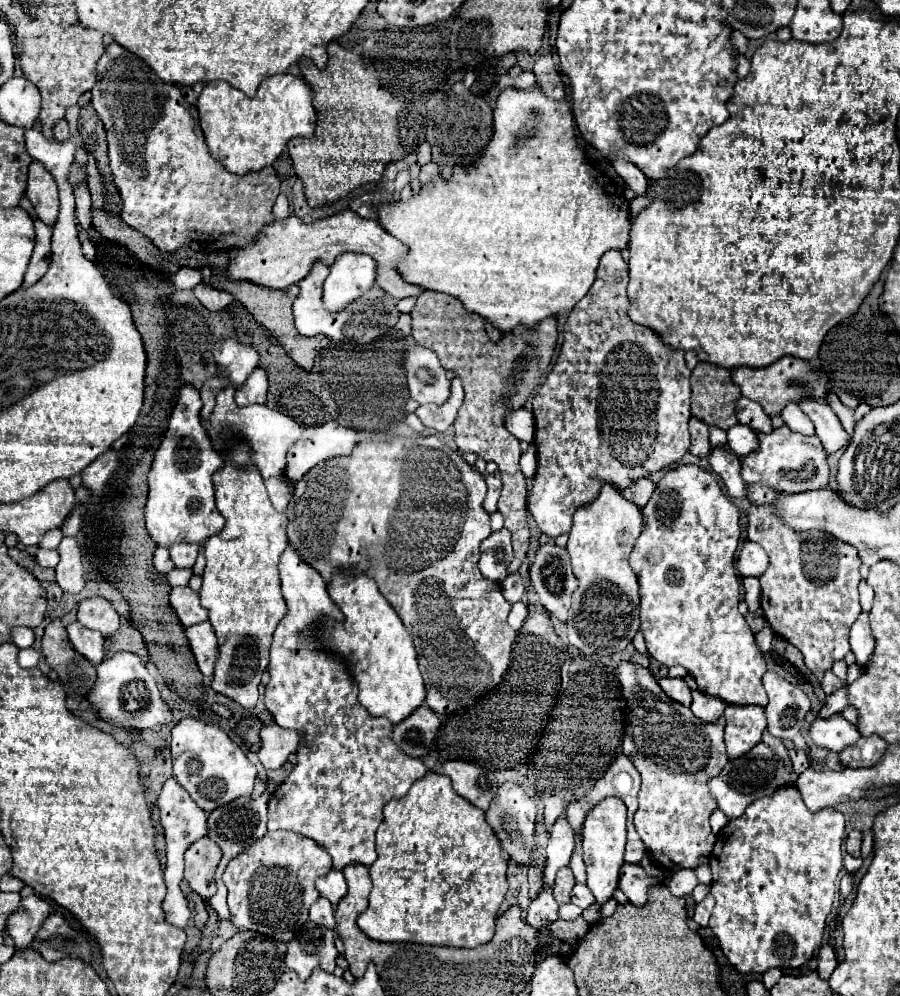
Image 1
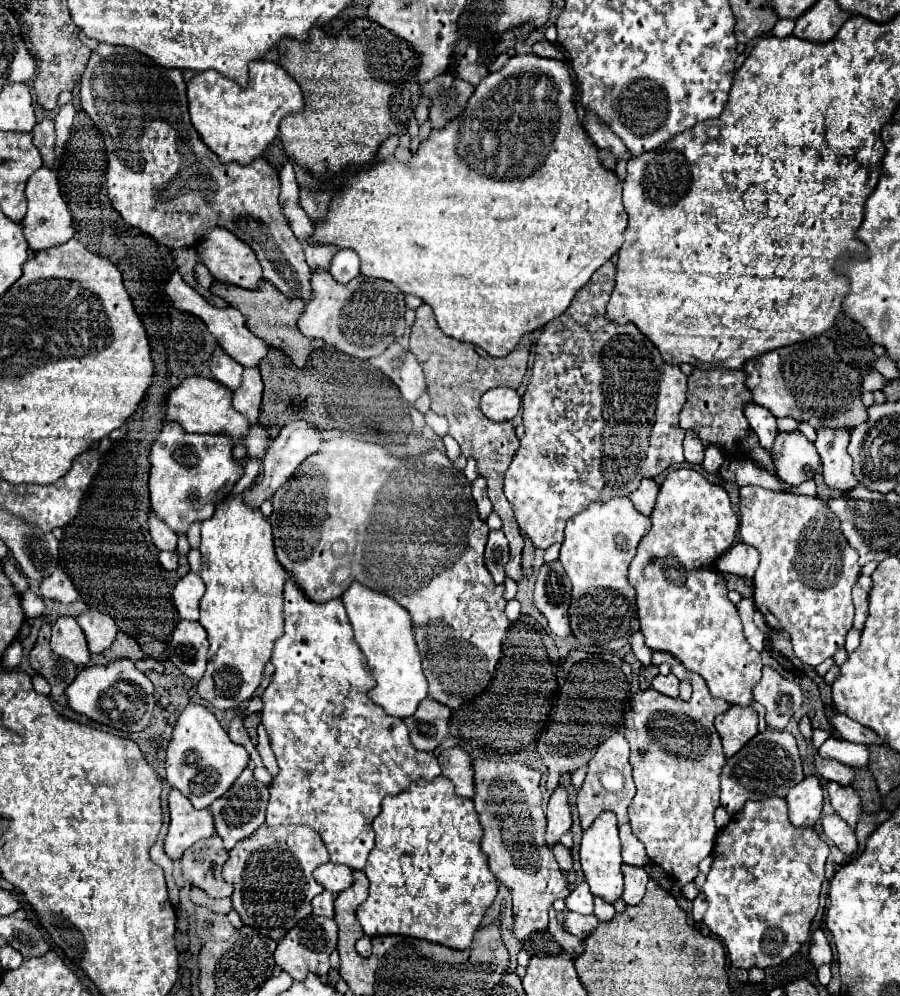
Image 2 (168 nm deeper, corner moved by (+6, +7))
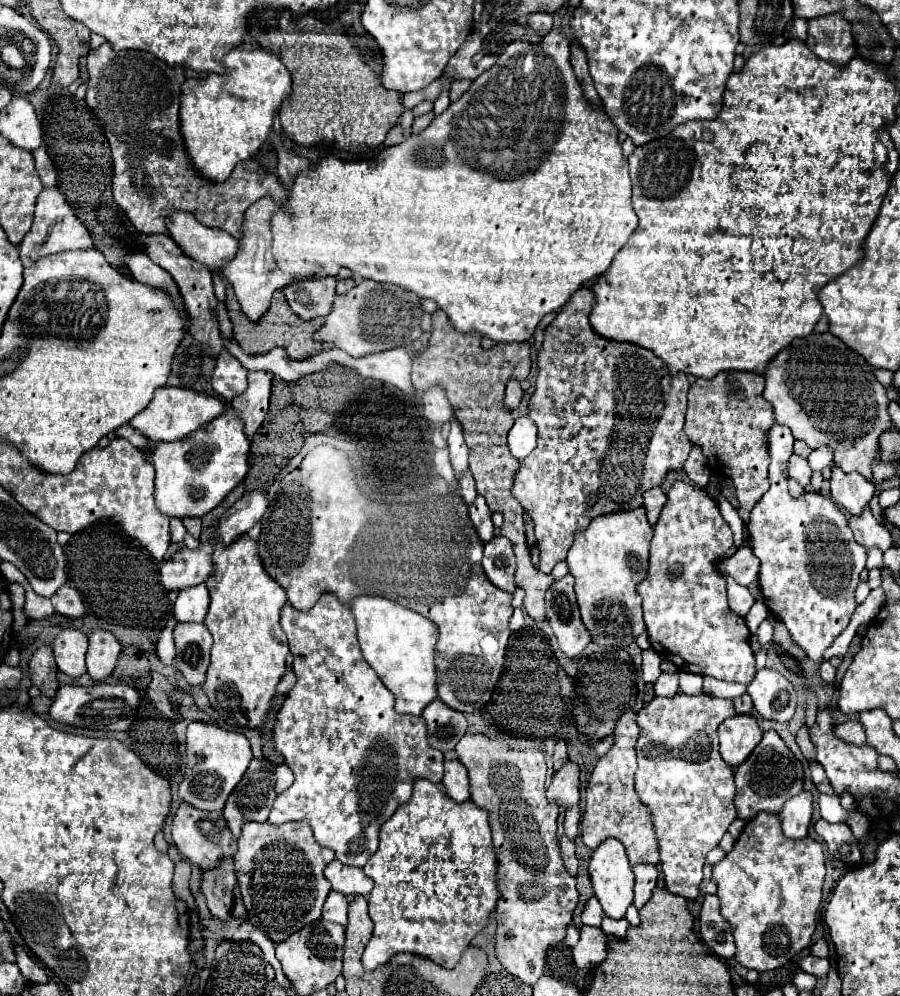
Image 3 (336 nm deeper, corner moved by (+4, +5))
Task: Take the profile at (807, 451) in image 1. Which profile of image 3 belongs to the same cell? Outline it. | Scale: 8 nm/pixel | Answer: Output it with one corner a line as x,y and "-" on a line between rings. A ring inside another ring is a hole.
790,455
788,459
788,477
790,479
796,479
800,485
808,485
810,483
810,475
812,475
812,469
808,465
808,459
800,457
800,455

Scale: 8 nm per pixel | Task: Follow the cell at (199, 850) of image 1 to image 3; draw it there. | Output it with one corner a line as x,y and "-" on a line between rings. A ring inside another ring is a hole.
224,857
224,861
218,867
200,871
202,879
202,895
208,901
208,909
214,917
226,921
230,919
230,911
234,905
234,887
236,887
236,873
234,863
230,857

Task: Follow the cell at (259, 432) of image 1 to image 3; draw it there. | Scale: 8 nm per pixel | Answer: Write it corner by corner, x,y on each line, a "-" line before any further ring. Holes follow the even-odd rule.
160,387
156,389
150,405
142,413
138,413
130,421
130,425
152,441
180,441
190,433
198,431
200,427
208,425
210,421
214,421
226,409
228,403
224,403
220,397
212,397
208,393
198,393
184,387

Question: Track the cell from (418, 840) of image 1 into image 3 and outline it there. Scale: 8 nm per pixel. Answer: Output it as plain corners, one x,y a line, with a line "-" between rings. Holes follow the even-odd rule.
416,779
410,801
398,807
380,827
380,847
366,863
364,873
374,881
374,889
368,897
374,931
362,953
364,969
376,969
400,951
432,957
436,963
452,969
474,935
486,927
488,915
500,899
494,879
496,855
492,851
488,813
472,801
456,803
446,795
442,785
428,779

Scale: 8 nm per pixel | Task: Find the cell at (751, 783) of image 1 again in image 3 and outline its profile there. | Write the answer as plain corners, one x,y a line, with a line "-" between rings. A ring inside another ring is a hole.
766,731
760,745
750,753
750,757
742,765
736,767
734,781
736,781
734,807
736,807
738,819
748,821
760,811
768,811
768,813
780,811
790,797
802,791
804,773
802,773
800,761
786,747
782,737
776,731

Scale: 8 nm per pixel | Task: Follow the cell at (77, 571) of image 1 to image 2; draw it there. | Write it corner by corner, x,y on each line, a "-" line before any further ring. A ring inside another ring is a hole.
60,567
40,583
40,595
44,599
54,599
64,605
74,603
78,599
78,591
74,589
72,581
66,577
66,573

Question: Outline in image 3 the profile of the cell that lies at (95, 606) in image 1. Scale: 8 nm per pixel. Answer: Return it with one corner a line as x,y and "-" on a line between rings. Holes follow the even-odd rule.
96,629
88,635
90,647
86,655
86,665
88,665
88,675
96,681
104,681
116,667
118,655
122,651
122,645
118,639
106,631
106,629

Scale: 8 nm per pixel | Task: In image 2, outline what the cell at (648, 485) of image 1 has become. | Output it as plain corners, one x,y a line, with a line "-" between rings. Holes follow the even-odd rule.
644,479
640,483
640,487
630,495
630,501
634,503
634,507
644,513
644,515
652,515
652,509
654,509
654,501
658,497
658,485
654,479

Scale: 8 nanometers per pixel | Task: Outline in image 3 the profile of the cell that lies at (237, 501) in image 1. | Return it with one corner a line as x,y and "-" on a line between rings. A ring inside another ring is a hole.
240,535
230,545
216,543
212,551
212,567
214,573
204,581
210,591
210,609
204,625
210,629
214,645
202,691
206,693
212,709
220,713
226,723
254,729
264,723
270,701
276,695
276,683
284,675
284,661
290,653
286,635
280,627
280,609
288,601
286,591
268,575
258,555
258,541
250,539
248,535

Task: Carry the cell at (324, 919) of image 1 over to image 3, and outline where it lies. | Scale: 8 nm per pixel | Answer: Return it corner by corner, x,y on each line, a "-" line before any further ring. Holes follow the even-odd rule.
330,891
326,903
324,903
324,909
322,909
322,919
326,921
332,921
332,923
340,923
340,925
346,925
346,909
348,909
348,899
346,895
342,893
336,893
336,891

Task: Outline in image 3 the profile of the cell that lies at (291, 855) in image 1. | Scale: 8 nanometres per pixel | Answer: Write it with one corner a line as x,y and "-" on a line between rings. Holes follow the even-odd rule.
304,821
286,825
246,823
234,855
242,901
248,909
248,921
274,943
288,939
300,927
320,919
322,905
330,893
324,867
334,859
330,849
316,843
312,827

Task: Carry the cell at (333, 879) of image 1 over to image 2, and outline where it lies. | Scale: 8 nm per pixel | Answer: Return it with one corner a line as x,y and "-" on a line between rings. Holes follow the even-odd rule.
324,863
314,871
314,877
318,883
322,883
328,891
332,891
334,895
342,893
344,889
348,889
354,883
354,871
346,865
338,865
338,863

